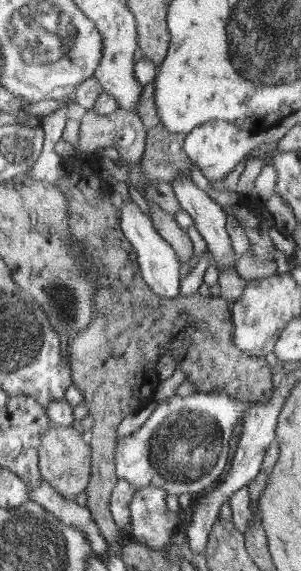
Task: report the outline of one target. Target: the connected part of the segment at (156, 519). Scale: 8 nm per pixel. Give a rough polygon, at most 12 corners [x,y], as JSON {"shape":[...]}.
{"shape":[[144,486],[130,503],[138,542],[166,550],[180,515],[166,490]]}

